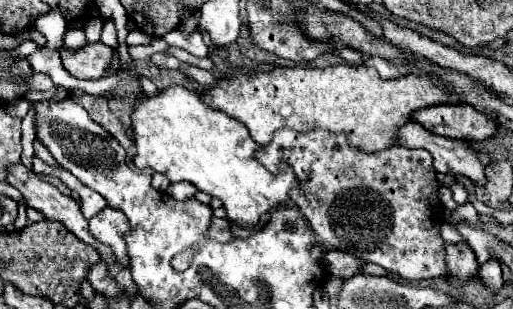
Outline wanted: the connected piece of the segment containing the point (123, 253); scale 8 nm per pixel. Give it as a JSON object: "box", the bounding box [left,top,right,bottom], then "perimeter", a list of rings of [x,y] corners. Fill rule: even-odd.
{"box":[90,207,128,267],"perimeter":[[[106,207],[90,219],[90,233],[96,237],[96,241],[112,249],[116,261],[128,267],[128,249],[124,245],[124,233],[128,233],[128,219],[124,217],[124,213]]]}

